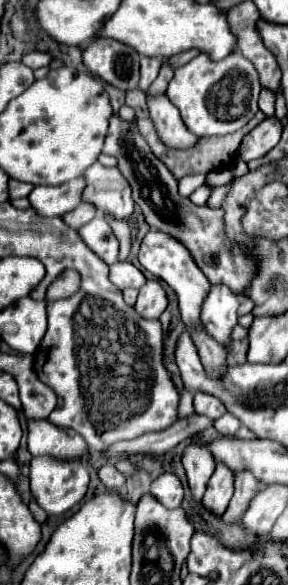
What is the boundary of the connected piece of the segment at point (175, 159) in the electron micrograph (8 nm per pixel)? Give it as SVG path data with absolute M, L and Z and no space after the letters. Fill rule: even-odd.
M258 112L242 130L238 130L238 132L234 132L234 134L226 134L226 136L210 136L210 138L198 138L198 142L192 146L192 148L186 148L186 150L176 150L176 148L168 148L162 140L160 140L160 136L158 136L158 132L156 132L156 128L154 128L154 124L152 124L152 120L138 120L136 124L138 124L138 130L140 130L140 134L144 136L144 140L148 142L148 146L150 146L150 150L154 152L154 156L156 158L160 158L166 166L168 166L168 170L180 180L180 178L184 178L184 176L188 176L188 174L208 174L208 172L214 172L214 170L222 170L222 168L230 168L234 162L236 162L236 152L238 152L238 146L240 146L240 142L242 142L242 138L256 126L256 124L260 124L264 120L264 114L262 112Z

